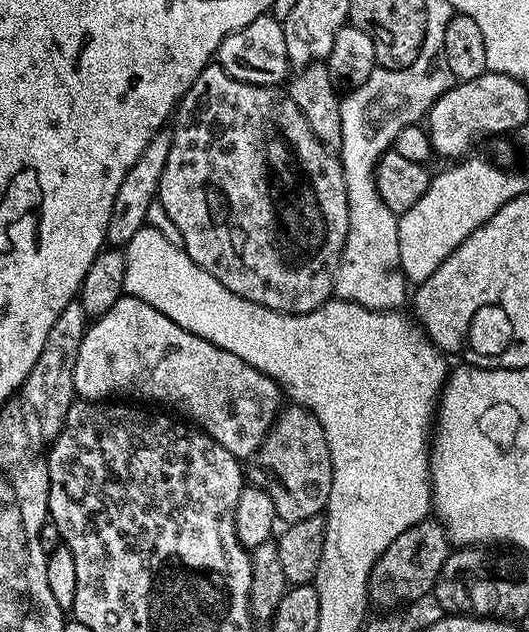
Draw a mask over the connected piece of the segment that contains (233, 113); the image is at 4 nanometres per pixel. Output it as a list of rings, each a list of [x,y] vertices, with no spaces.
[[[214,61],[206,65],[203,73],[199,73],[199,77],[195,77],[191,89],[187,89],[187,93],[177,104],[171,119],[171,130],[173,132],[171,154],[167,156],[166,168],[163,169],[162,179],[158,182],[156,198],[161,201],[164,209],[167,209],[168,217],[182,234],[181,246],[191,257],[191,261],[195,261],[195,265],[211,273],[215,281],[227,285],[231,293],[272,311],[284,311],[287,315],[302,315],[328,303],[333,295],[333,282],[337,276],[343,245],[347,241],[349,228],[347,185],[340,158],[318,141],[303,113],[299,113],[299,105],[295,105],[295,101],[291,101],[291,97],[284,90],[239,81],[227,74],[220,63]]]

